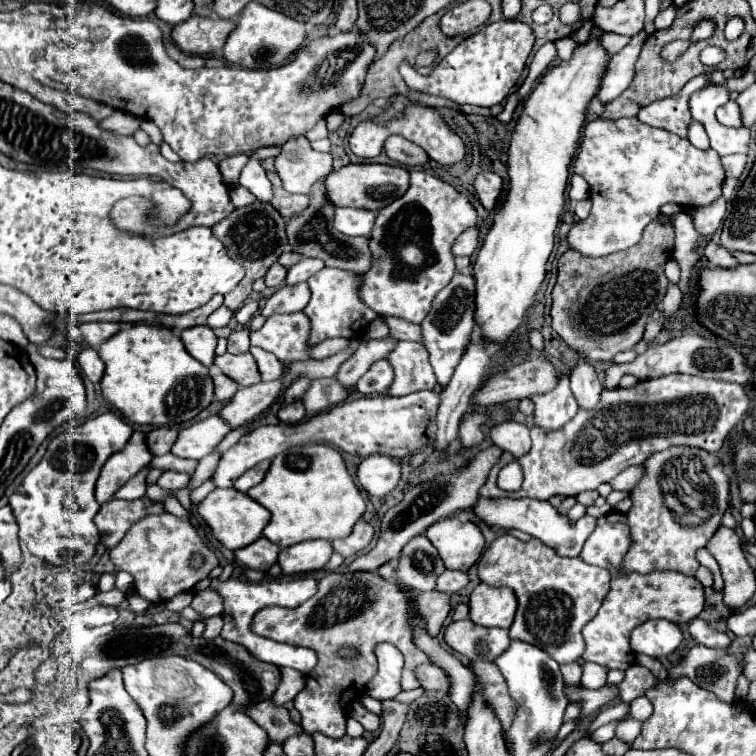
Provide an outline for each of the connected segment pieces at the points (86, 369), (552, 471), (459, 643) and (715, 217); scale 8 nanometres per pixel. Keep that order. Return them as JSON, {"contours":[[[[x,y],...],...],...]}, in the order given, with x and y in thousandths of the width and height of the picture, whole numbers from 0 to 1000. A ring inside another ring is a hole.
{"contours":[[[[116,459],[116,462],[106,464],[106,470],[103,470],[103,483],[106,483],[108,493],[111,493],[124,509],[132,507],[132,501],[135,501],[135,496],[138,496],[138,480],[135,480],[135,475],[130,472],[127,462]]],[[[902,493],[873,499],[873,501],[854,501],[847,504],[836,515],[815,512],[810,517],[796,517],[794,533],[786,538],[786,544],[765,544],[765,549],[735,573],[728,570],[706,570],[704,575],[704,594],[685,607],[690,623],[693,623],[693,639],[685,649],[664,649],[656,642],[656,631],[661,620],[672,612],[677,612],[677,599],[667,597],[664,607],[653,615],[653,623],[648,623],[646,639],[638,642],[635,655],[638,657],[701,657],[701,660],[717,660],[722,663],[730,655],[746,655],[746,657],[762,657],[770,649],[791,647],[794,639],[810,636],[820,623],[825,623],[833,615],[852,615],[854,607],[870,597],[878,597],[884,591],[905,589],[905,591],[923,591],[939,599],[950,599],[955,594],[955,586],[966,575],[968,567],[976,565],[976,560],[984,554],[984,549],[992,541],[992,525],[984,517],[984,512],[976,512],[976,507],[955,504],[955,501],[931,501],[931,499],[910,499]]],[[[622,819],[595,824],[587,835],[587,848],[622,877],[653,874],[675,856],[672,832],[643,832]]],[[[958,261],[947,263],[944,269],[939,269],[939,274],[921,274],[915,276],[915,287],[918,287],[918,298],[929,311],[942,311],[950,298],[955,295],[955,290],[960,287],[963,279],[963,267]]]]}

